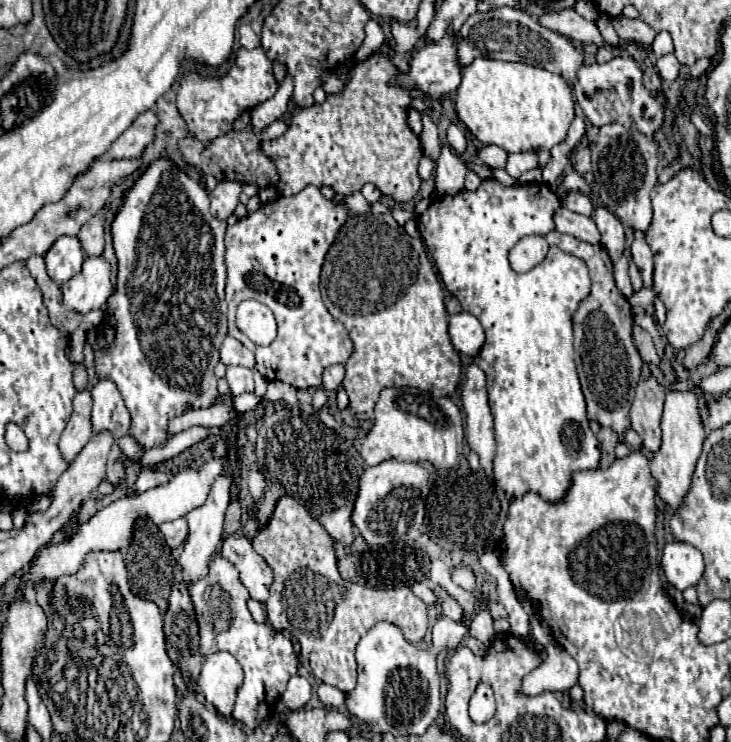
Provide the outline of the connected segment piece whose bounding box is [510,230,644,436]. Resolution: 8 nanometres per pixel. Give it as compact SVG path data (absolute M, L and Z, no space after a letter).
M552 230L546 236L536 238L536 248L526 250L526 238L522 238L512 250L510 250L510 266L516 272L528 272L528 264L542 262L548 246L558 246L566 254L578 256L586 262L592 278L592 290L590 296L578 306L574 314L574 350L576 350L576 368L582 384L582 392L586 398L586 412L590 420L600 422L600 426L614 430L618 436L624 434L624 430L630 428L630 406L632 396L636 392L636 386L640 382L640 368L642 358L634 346L632 340L632 326L634 316L630 302L622 296L622 292L614 284L612 276L612 262L608 258L608 252L600 244L586 244L576 240L574 236L560 234L558 230Z

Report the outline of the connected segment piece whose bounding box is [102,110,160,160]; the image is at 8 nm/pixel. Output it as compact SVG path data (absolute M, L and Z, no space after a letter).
M154 110L140 114L134 124L110 146L110 150L102 156L104 160L120 160L120 158L138 158L156 138L158 116Z

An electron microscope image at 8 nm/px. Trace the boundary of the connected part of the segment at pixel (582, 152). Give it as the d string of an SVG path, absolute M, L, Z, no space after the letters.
M590 146L585 147L577 147L575 153L575 164L574 170L580 174L580 176L584 176L584 172L588 172L590 170Z

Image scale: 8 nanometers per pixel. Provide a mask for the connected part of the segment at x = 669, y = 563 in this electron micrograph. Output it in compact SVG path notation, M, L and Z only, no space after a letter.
M684 542L666 544L662 552L662 570L672 586L686 590L696 586L704 574L702 554Z

